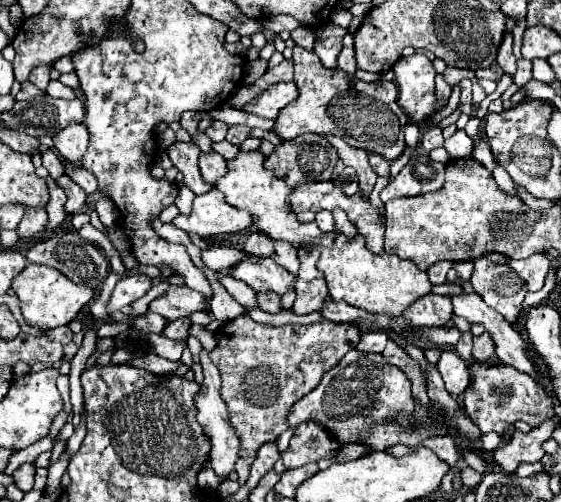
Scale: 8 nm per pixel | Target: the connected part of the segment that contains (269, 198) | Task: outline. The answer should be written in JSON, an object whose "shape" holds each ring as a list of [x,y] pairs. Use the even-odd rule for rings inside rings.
{"shape":[[[239,152],[237,158],[227,160],[227,174],[217,182],[217,188],[225,194],[227,204],[233,208],[249,210],[253,216],[253,228],[269,234],[275,240],[287,240],[291,244],[301,244],[305,240],[317,242],[321,246],[331,246],[335,232],[329,234],[319,234],[319,228],[315,224],[301,224],[297,218],[289,212],[287,204],[287,192],[291,192],[291,186],[287,186],[283,180],[275,178],[273,172],[263,168],[263,154],[261,152]]]}

